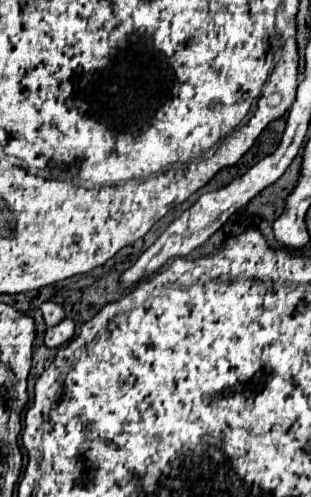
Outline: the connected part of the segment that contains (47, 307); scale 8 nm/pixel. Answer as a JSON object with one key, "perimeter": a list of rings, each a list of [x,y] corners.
{"perimeter":[[[51,301],[41,305],[41,313],[43,313],[43,319],[45,319],[47,327],[53,327],[53,325],[57,325],[57,323],[61,323],[65,319],[65,311],[61,309],[61,305],[51,303]]]}

